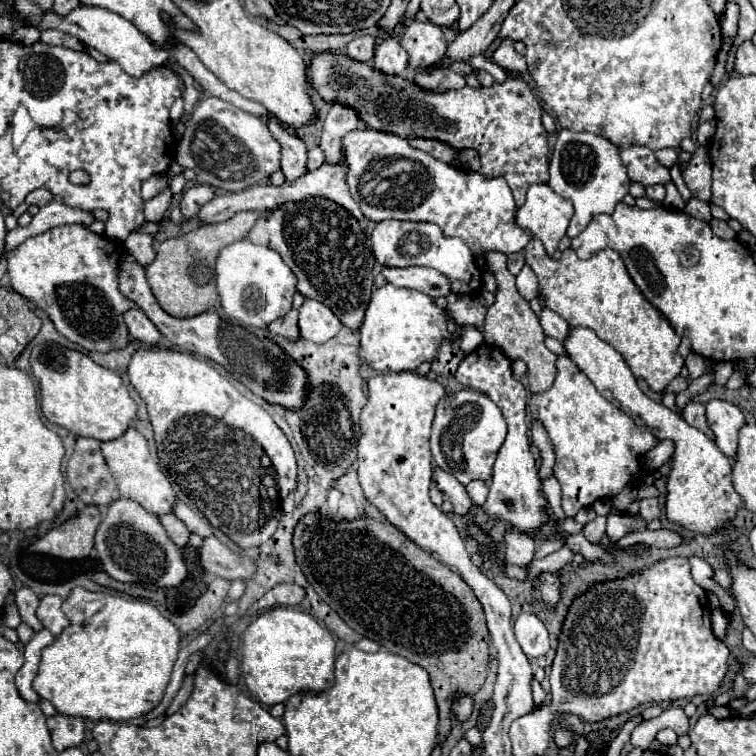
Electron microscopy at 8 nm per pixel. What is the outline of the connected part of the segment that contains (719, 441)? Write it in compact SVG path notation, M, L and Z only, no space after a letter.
M711 400L707 406L707 424L715 434L715 444L725 456L737 452L737 432L745 424L743 412L725 400Z

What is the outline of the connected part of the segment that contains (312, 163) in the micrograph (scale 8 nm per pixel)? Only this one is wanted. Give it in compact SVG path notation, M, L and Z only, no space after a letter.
M313 148L313 150L309 150L307 152L307 172L313 172L313 170L317 170L321 164L323 164L323 152L321 152L321 148Z

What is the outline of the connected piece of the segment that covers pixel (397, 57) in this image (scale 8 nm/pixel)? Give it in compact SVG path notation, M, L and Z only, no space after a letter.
M389 36L385 38L377 48L375 48L375 58L373 66L385 74L401 74L407 68L407 58L409 54L405 48L399 44L397 38Z

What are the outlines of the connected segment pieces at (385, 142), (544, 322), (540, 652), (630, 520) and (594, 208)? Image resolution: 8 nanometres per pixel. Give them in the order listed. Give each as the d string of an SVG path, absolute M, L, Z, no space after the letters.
M353 130L341 142L343 142L343 148L341 148L343 160L349 166L347 184L349 184L353 200L361 206L365 218L369 218L373 222L381 222L387 218L433 222L433 224L441 226L445 236L463 238L475 256L485 254L489 250L513 254L513 252L521 252L527 246L527 240L531 236L529 236L529 232L519 228L515 222L515 200L513 200L511 188L507 186L507 182L503 178L487 180L479 172L465 172L455 166L443 164L443 162L435 160L433 156L429 156L427 152L411 148L407 140L387 134L387 132Z
M543 308L539 320L541 320L541 326L547 336L557 338L559 342L565 342L569 338L569 324L559 314L551 312L549 308Z
M523 612L515 618L515 638L527 658L545 656L549 650L547 628L535 614Z
M629 514L607 516L607 534L611 540L617 540L627 532L635 530L645 530L645 520L641 520L639 516L629 516Z
M565 128L559 132L557 142L553 146L549 174L549 186L553 188L553 192L567 198L575 206L575 214L567 230L569 238L581 234L587 228L589 220L593 220L593 216L611 214L615 210L615 204L621 202L623 196L629 192L631 184L617 154L617 146L597 134L571 132Z

